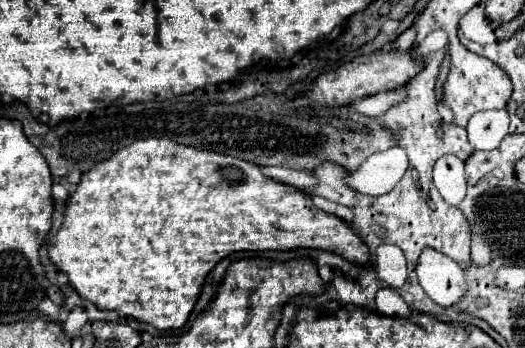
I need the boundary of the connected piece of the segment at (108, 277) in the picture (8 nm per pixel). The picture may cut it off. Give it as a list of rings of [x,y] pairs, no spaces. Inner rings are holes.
[[[147,138],[147,140],[135,140],[131,146],[121,148],[115,156],[111,156],[105,162],[99,162],[93,170],[89,170],[87,174],[83,174],[77,192],[69,198],[69,202],[65,204],[65,218],[63,224],[57,232],[57,236],[49,242],[49,258],[51,262],[69,278],[69,284],[73,286],[73,290],[85,298],[91,300],[99,310],[113,310],[119,316],[133,316],[139,322],[147,322],[155,328],[167,330],[167,328],[181,328],[201,290],[201,284],[205,280],[205,276],[213,270],[213,266],[225,258],[231,252],[241,252],[241,250],[293,250],[293,248],[321,248],[321,250],[333,250],[341,256],[345,256],[351,262],[359,262],[365,264],[369,260],[369,248],[365,246],[365,242],[345,224],[345,220],[327,214],[319,208],[313,206],[313,202],[309,198],[305,198],[303,192],[299,192],[293,186],[275,182],[271,178],[267,178],[255,164],[245,162],[245,160],[237,160],[231,156],[223,156],[223,154],[215,154],[215,152],[205,152],[205,150],[197,150],[193,146],[183,146],[177,144],[173,140],[165,140],[165,138]]]

